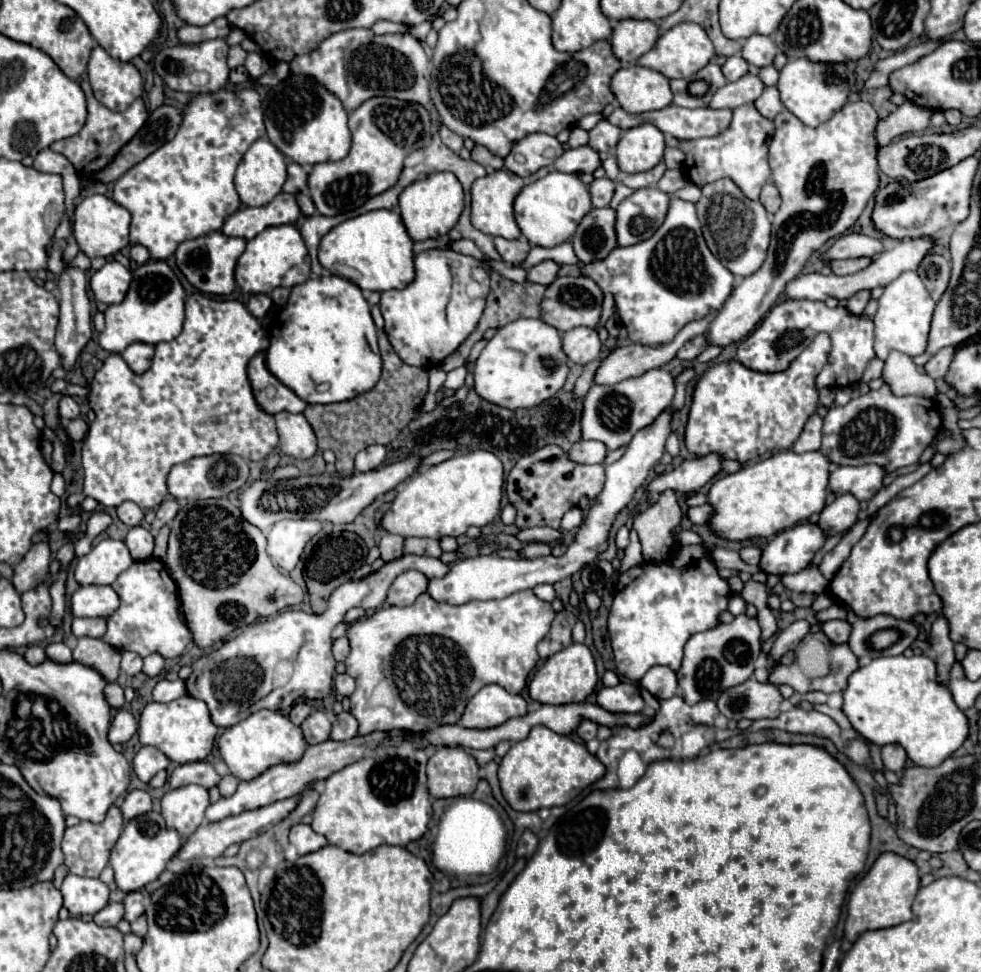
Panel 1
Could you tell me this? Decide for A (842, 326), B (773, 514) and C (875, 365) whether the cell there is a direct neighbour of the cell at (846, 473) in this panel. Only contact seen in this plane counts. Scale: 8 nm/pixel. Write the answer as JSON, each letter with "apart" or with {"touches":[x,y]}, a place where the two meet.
{"A":"apart","B":{"touches":[827,479]},"C":"apart"}

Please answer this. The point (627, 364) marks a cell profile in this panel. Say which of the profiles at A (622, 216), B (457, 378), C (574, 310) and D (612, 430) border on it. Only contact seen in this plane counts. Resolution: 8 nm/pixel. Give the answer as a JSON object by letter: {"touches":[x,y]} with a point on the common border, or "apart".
{"A":"apart","B":"apart","C":"apart","D":{"touches":[631,377]}}

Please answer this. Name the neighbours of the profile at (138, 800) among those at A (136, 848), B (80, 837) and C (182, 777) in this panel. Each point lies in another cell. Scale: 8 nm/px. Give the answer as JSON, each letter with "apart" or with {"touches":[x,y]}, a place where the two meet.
{"A":{"touches":[139,815]},"B":{"touches":[121,812]},"C":"apart"}

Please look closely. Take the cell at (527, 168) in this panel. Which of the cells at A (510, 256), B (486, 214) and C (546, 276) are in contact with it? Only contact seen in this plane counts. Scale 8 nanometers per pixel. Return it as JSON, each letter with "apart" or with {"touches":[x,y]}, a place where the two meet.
{"A":"apart","B":{"touches":[516,174]},"C":"apart"}

